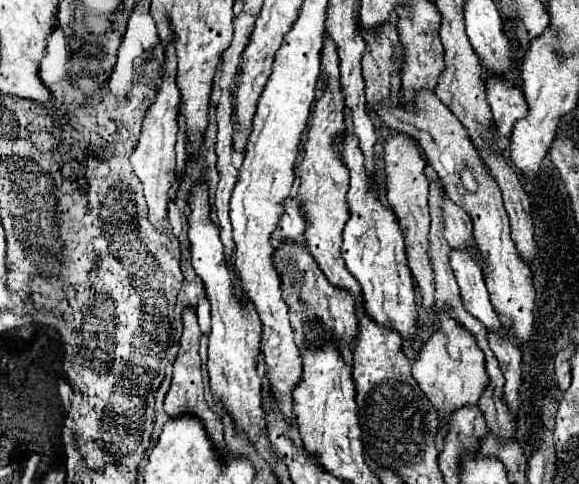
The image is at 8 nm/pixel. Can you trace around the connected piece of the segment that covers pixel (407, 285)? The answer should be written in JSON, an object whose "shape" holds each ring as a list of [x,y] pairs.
{"shape":[[[345,112],[345,124],[347,124],[347,136],[345,136],[343,148],[339,150],[343,156],[343,162],[347,164],[351,172],[351,184],[347,192],[347,206],[349,206],[351,218],[345,224],[343,248],[341,248],[345,268],[355,276],[355,280],[361,286],[365,314],[373,322],[395,330],[403,340],[411,340],[417,334],[419,306],[415,300],[413,276],[411,276],[411,270],[407,268],[403,230],[399,228],[395,214],[379,202],[375,184],[367,180],[365,168],[363,168],[363,154],[359,152],[359,146],[355,144],[355,136],[351,136],[351,116],[347,116],[347,112]]]}

